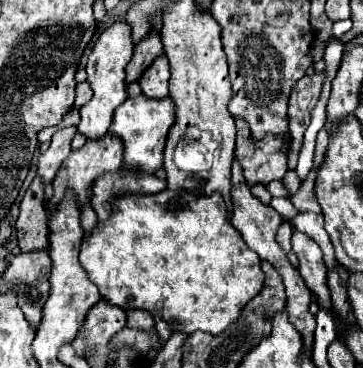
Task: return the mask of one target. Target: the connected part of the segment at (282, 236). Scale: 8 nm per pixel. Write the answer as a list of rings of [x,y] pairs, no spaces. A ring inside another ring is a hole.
[[[283,223],[281,229],[277,231],[277,243],[281,243],[281,249],[285,253],[291,251],[291,233],[293,233],[293,227],[289,223]]]

